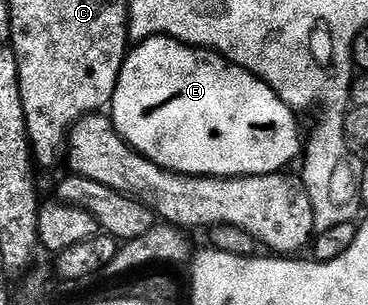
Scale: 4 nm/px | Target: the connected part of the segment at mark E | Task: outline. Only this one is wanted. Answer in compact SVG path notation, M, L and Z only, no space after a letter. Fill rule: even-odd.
M155 35L153 38L141 40L135 47L138 48L135 51L133 48L127 54L126 64L122 67L118 78L118 88L112 104L112 118L114 128L119 135L134 150L152 160L153 163L159 163L168 171L179 171L181 175L271 175L274 171L289 168L289 163L303 154L304 131L302 135L301 129L298 128L298 119L290 108L293 106L279 92L272 90L263 79L257 79L252 72L229 63L225 57L213 49L193 47L187 43L181 43L178 39L171 39L169 35Z

